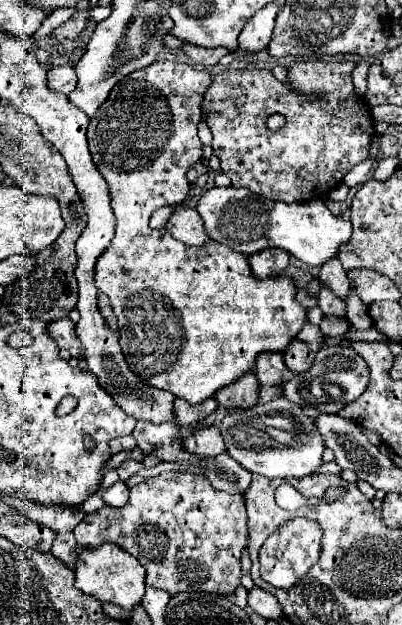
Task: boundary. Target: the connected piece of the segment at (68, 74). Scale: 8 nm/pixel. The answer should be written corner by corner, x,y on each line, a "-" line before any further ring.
53,66
47,74
47,80
49,80
51,90
71,94
77,84
77,74
73,66

